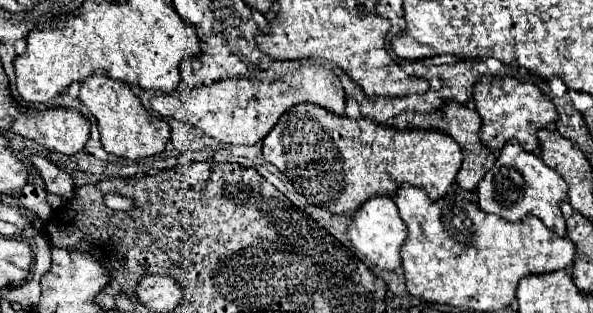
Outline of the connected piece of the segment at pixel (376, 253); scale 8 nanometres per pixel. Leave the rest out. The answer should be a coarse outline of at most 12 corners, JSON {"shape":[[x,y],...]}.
{"shape":[[390,196],[354,214],[348,238],[358,258],[400,270],[406,226]]}

